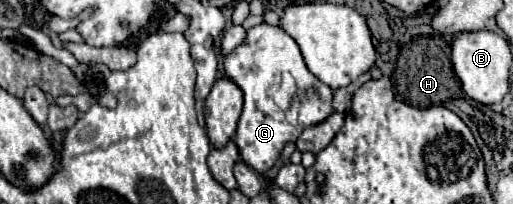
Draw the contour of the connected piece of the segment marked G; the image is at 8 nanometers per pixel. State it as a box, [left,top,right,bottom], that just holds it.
[225,22,333,172]

